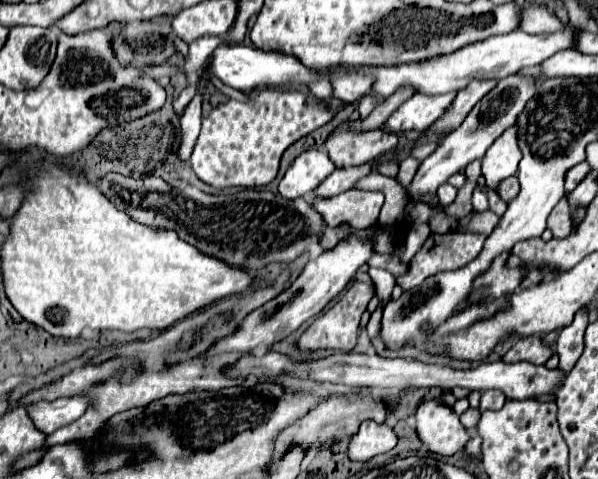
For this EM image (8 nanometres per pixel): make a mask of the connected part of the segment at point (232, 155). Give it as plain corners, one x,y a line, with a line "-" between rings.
264,88
250,104
226,100
204,120
190,164
200,180
216,186
264,186
278,174
282,152
298,138
324,126
334,112
314,104
314,94

